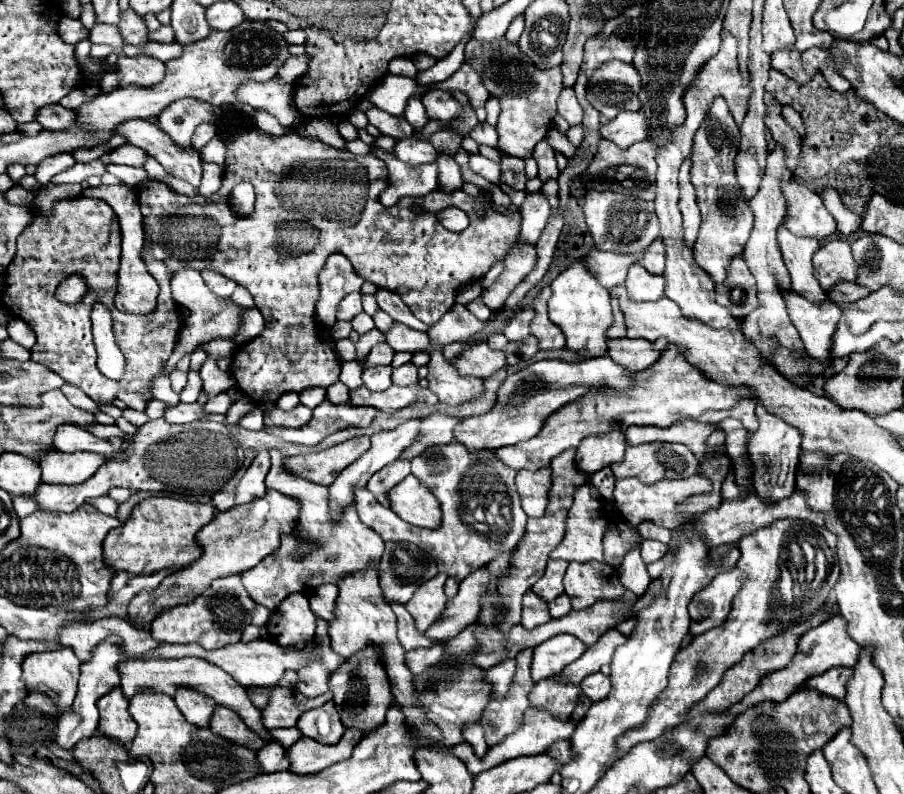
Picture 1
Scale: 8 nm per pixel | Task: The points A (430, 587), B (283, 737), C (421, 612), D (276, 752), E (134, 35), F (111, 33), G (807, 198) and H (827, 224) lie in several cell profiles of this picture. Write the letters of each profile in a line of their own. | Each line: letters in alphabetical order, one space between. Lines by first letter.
A C
B
D
E
F
G H

